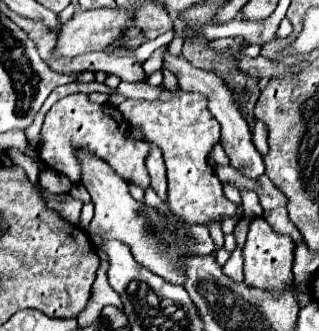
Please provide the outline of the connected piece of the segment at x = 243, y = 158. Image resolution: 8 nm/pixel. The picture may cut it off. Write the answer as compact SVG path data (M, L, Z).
M169 52L165 54L165 64L163 68L171 70L177 78L179 78L179 86L181 90L187 90L187 92L199 92L207 98L207 108L209 112L217 118L217 122L221 124L221 146L225 148L227 156L231 158L231 166L237 168L241 174L249 176L249 178L259 178L265 174L265 162L263 162L263 156L257 152L253 140L251 140L251 130L247 126L247 122L243 120L243 116L239 114L237 106L233 104L233 98L231 98L231 90L223 84L223 80L213 74L213 72L205 72L205 70L197 70L193 68L185 58L175 58L171 56Z

